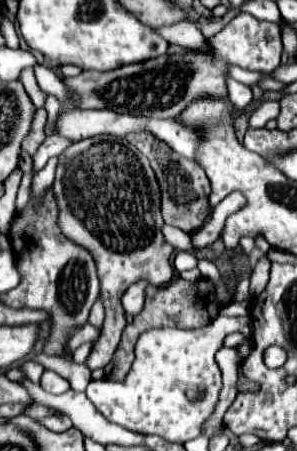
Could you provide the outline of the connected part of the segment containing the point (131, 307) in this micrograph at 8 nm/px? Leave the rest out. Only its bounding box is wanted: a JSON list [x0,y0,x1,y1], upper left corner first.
[121,281,147,315]

